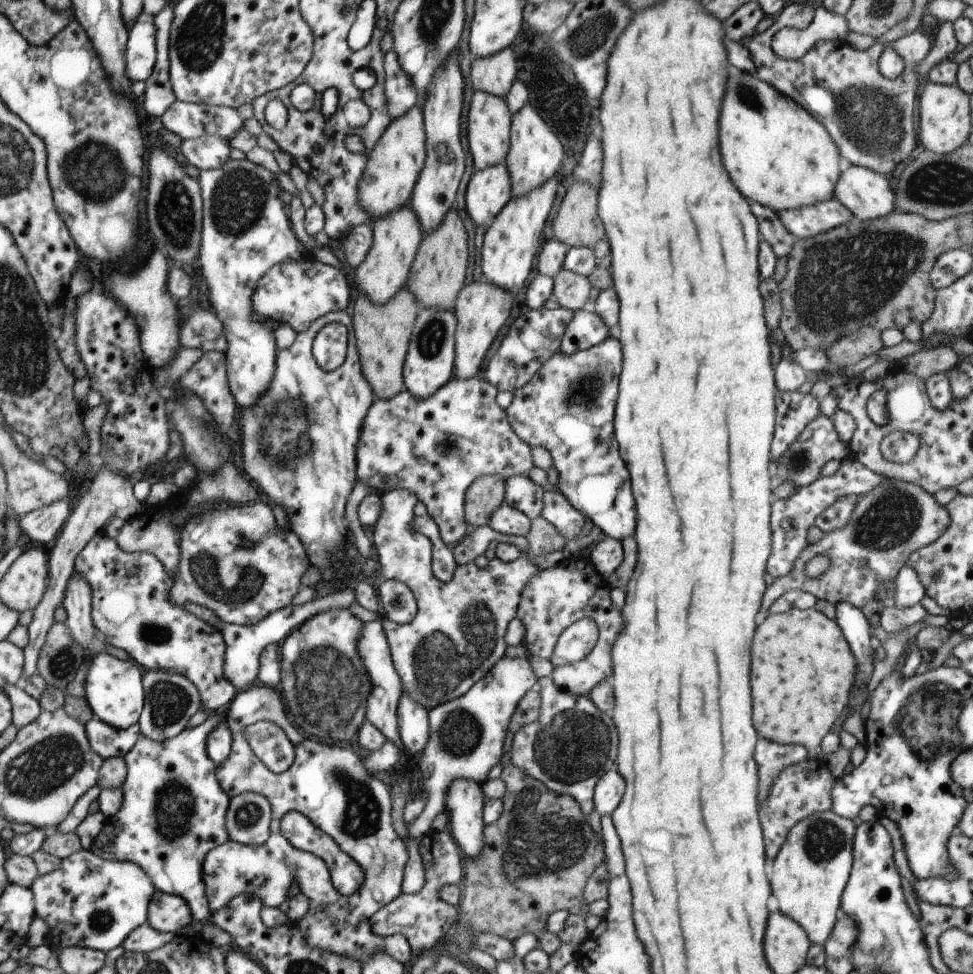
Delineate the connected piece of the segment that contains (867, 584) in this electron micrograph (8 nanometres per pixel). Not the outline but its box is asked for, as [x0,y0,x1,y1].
[761,480,949,610]

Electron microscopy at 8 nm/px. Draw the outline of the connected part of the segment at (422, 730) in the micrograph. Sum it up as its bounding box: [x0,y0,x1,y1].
[397,692,429,754]

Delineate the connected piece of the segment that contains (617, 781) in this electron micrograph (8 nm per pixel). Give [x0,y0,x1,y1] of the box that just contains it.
[593,772,623,818]

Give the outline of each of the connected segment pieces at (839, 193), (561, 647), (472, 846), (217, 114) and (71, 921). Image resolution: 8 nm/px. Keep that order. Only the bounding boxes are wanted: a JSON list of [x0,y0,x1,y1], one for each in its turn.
[[833,166,895,222],[551,618,599,668],[445,780,483,860],[161,100,243,140],[29,850,155,954]]

